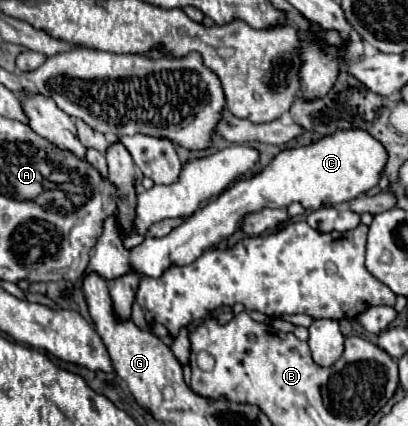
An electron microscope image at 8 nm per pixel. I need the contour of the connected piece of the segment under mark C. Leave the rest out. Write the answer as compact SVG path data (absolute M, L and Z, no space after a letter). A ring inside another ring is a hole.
M335 130L333 134L321 136L307 146L281 150L259 174L241 178L231 184L219 198L205 208L197 210L189 220L171 230L163 238L145 238L143 244L133 250L125 250L117 232L115 216L103 222L103 232L93 248L87 272L97 272L105 280L123 276L125 272L147 274L159 278L171 264L185 266L199 258L207 248L229 238L239 226L245 214L263 208L287 208L291 202L299 202L305 210L317 210L321 206L333 206L351 202L377 186L381 172L387 164L387 150L367 130Z

